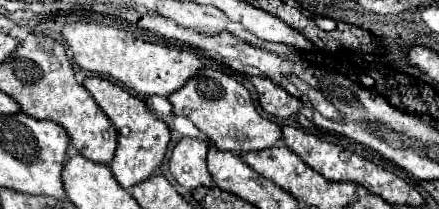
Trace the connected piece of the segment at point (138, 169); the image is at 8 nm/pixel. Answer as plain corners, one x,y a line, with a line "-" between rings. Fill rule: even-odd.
87,77
83,81
83,87
93,95
97,105
113,121
117,131
121,131
123,127
129,129
127,137
117,139
117,151
115,151
115,157
111,161
111,171
113,171
115,179
119,181
119,185
125,187
125,189
131,189
131,187
147,181
155,173
155,169
161,165
161,161
167,153
167,147
169,147
169,141
171,141
171,131
169,131
167,123
157,119
147,109
145,101
129,95
125,89
121,89
119,85
107,81
107,79

